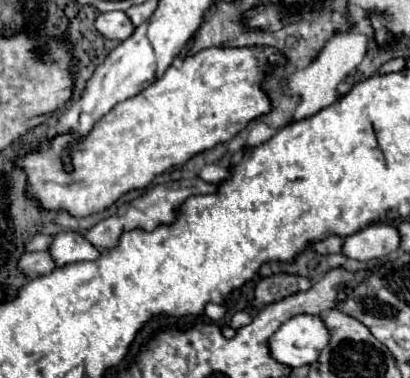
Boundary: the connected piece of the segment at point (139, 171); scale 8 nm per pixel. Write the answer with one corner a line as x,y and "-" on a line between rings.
271,45
253,47
209,47
195,55
183,59
181,67
169,67
167,73
141,95
117,103
95,127
93,131
71,151
71,161
75,171
65,173
61,163
61,151
75,143
75,133
63,133
55,139
45,139
39,143
37,151
17,159
17,165
27,173
29,195
37,197
43,209
65,209
75,217
85,217
113,205
121,195
131,189
147,187
157,175
169,167
187,163
193,155
225,143
243,131
253,119
267,115
271,111
271,99
263,91
261,81
265,77
263,69
269,65
279,65
285,55

